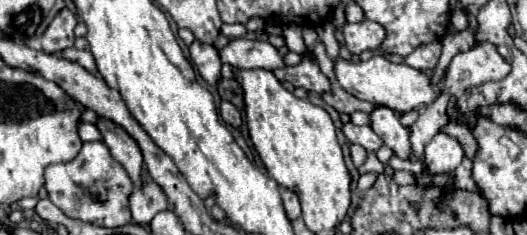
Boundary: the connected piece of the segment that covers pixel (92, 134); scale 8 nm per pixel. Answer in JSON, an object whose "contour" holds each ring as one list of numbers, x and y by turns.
{"contour":[[82,122,78,132,80,132,80,138,82,138,82,142,90,142,90,140,102,140,102,134,98,132,98,128,96,128,94,124]]}

